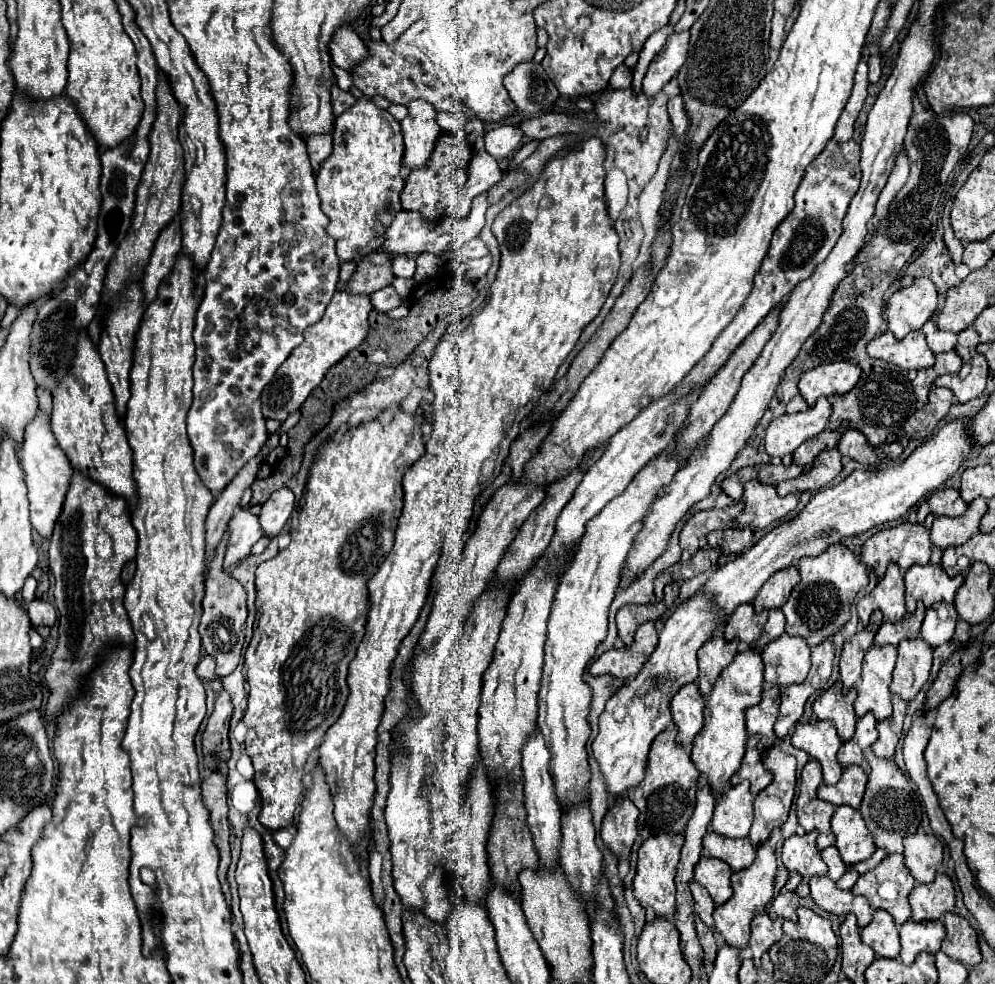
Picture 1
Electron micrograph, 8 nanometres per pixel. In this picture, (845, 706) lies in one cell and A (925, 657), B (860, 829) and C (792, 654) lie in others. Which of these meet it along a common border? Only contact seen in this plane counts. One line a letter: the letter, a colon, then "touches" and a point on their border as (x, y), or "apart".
A: apart
B: apart
C: apart

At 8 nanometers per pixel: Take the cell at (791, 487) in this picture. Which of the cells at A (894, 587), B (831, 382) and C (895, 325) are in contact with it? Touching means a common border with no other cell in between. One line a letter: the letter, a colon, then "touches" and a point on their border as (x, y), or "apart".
A: apart
B: apart
C: apart

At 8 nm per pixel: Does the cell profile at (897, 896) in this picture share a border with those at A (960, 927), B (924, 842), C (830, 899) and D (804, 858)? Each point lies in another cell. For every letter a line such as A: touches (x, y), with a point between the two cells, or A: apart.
A: apart
B: touches (908, 868)
C: touches (864, 897)
D: apart

